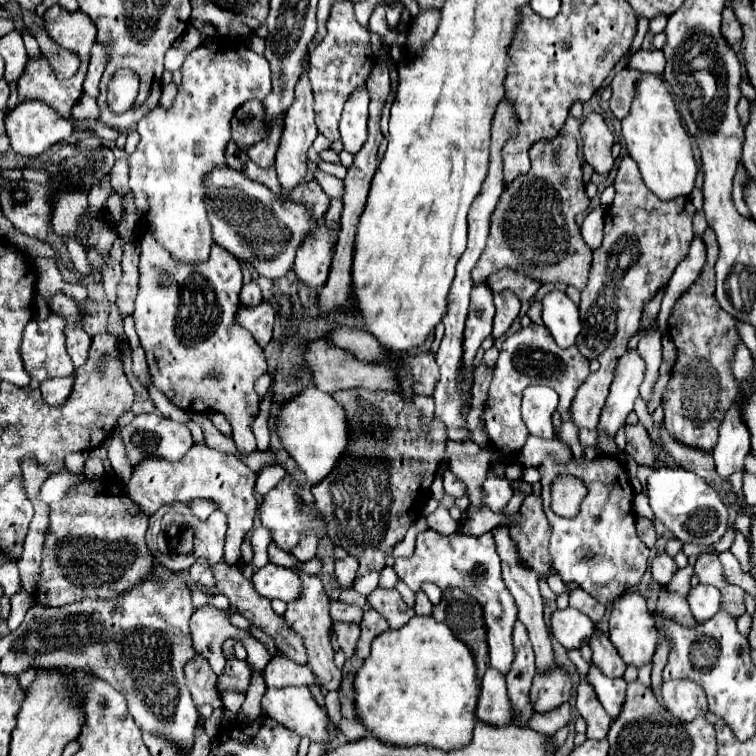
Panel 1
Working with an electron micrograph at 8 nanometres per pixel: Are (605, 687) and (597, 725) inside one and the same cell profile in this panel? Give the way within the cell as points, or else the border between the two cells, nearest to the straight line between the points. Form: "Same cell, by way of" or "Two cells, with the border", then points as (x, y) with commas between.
Two cells, with the border (585, 679), (594, 687), (596, 696), (598, 696), (598, 700), (602, 703), (604, 710), (610, 716), (611, 721)

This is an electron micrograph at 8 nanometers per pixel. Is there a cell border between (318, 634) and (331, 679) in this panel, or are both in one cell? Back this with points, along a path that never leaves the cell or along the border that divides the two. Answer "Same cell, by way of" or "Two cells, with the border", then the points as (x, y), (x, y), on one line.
Same cell, by way of (322, 657)

